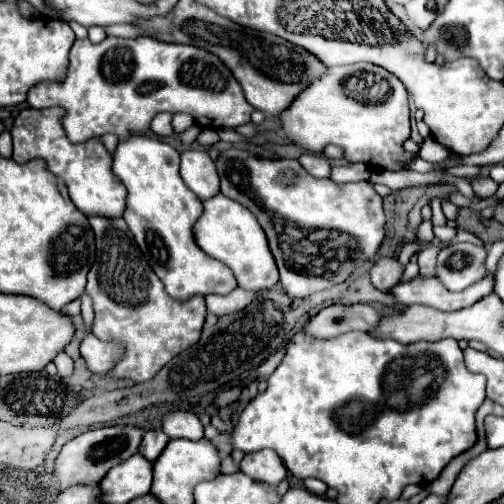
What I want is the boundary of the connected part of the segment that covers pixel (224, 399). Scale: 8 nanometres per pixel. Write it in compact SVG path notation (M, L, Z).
M238 384L238 386L230 388L230 390L220 392L220 396L214 400L214 404L216 404L216 406L228 406L228 404L236 402L236 400L238 400L238 396L240 396L240 390L242 390L242 384Z

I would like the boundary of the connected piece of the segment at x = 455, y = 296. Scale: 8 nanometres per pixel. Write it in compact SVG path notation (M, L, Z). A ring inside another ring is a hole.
M492 274L484 280L484 282L478 282L476 286L470 286L468 290L462 290L462 292L450 292L442 286L442 282L436 278L436 276L416 276L408 282L398 282L390 294L396 298L396 302L402 302L402 304L424 304L424 306L430 306L430 308L436 308L436 310L442 310L442 312L452 312L452 310L462 310L462 308L468 308L472 306L474 302L482 300L484 296L488 296L492 292Z

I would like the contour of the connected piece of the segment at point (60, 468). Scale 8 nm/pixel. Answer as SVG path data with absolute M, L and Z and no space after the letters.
M104 426L96 430L88 430L74 440L70 440L58 460L56 460L56 482L54 488L58 492L74 486L74 484L96 484L100 482L112 466L118 466L120 462L128 460L132 454L138 452L138 446L142 442L142 428L138 426Z

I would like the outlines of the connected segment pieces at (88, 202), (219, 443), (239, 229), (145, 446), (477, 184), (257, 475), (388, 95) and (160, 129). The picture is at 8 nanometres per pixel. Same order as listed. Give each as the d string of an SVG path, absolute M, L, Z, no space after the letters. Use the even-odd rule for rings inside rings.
M24 108L12 124L12 142L14 142L14 160L18 164L30 162L34 158L42 158L48 166L48 170L56 176L60 176L70 192L72 202L82 210L84 214L108 214L108 218L120 218L126 208L126 190L124 184L112 174L112 156L104 148L104 144L98 138L86 140L82 144L72 144L66 138L66 132L62 128L62 116L64 108Z
M226 431L224 433L221 433L213 440L213 444L216 446L217 450L222 456L231 455L233 451L230 440L231 432L232 431Z
M216 194L204 204L204 214L194 224L196 244L212 258L228 264L238 280L238 286L250 292L272 288L276 284L276 262L268 248L264 230L260 228L254 214L244 208L240 202L230 200L224 194Z
M148 430L148 432L144 434L144 442L142 442L142 446L140 446L140 452L142 452L150 462L154 462L154 460L162 454L162 450L166 448L168 440L170 440L170 438L168 438L162 430Z
M478 178L478 180L472 180L472 188L474 188L474 192L476 192L480 198L490 198L490 196L496 194L498 184L494 184L494 182L488 180L488 178Z
M260 450L260 452L250 452L244 456L240 462L240 470L258 480L266 482L270 486L278 486L286 478L286 466L280 462L274 450Z
M352 64L352 66L328 68L328 74L324 74L324 78L318 78L316 82L312 82L312 86L308 86L308 90L304 90L304 94L300 94L300 98L296 98L296 102L292 102L288 110L284 110L284 114L280 116L280 122L284 126L284 132L294 140L296 146L308 152L322 152L324 146L334 144L344 150L344 158L350 164L364 162L372 170L376 168L402 170L402 164L414 158L402 148L402 142L410 136L408 90L394 74L390 74L388 70L376 64ZM356 74L360 74L360 90L352 94L352 90L344 86L344 82L348 82L348 78L356 78Z
M156 114L150 128L158 134L158 136L170 136L172 134L172 114Z

